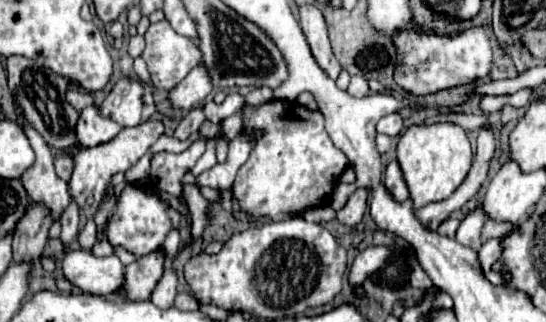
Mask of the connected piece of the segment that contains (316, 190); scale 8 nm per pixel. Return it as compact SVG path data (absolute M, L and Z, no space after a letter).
M270 100L258 108L246 106L244 130L252 130L252 128L264 128L264 136L256 142L250 158L242 164L234 180L232 192L238 198L242 210L246 210L252 216L270 216L272 220L286 220L306 208L328 206L332 190L338 184L338 176L348 168L348 158L332 144L324 128L324 116L320 112L312 112L304 108L298 102Z

